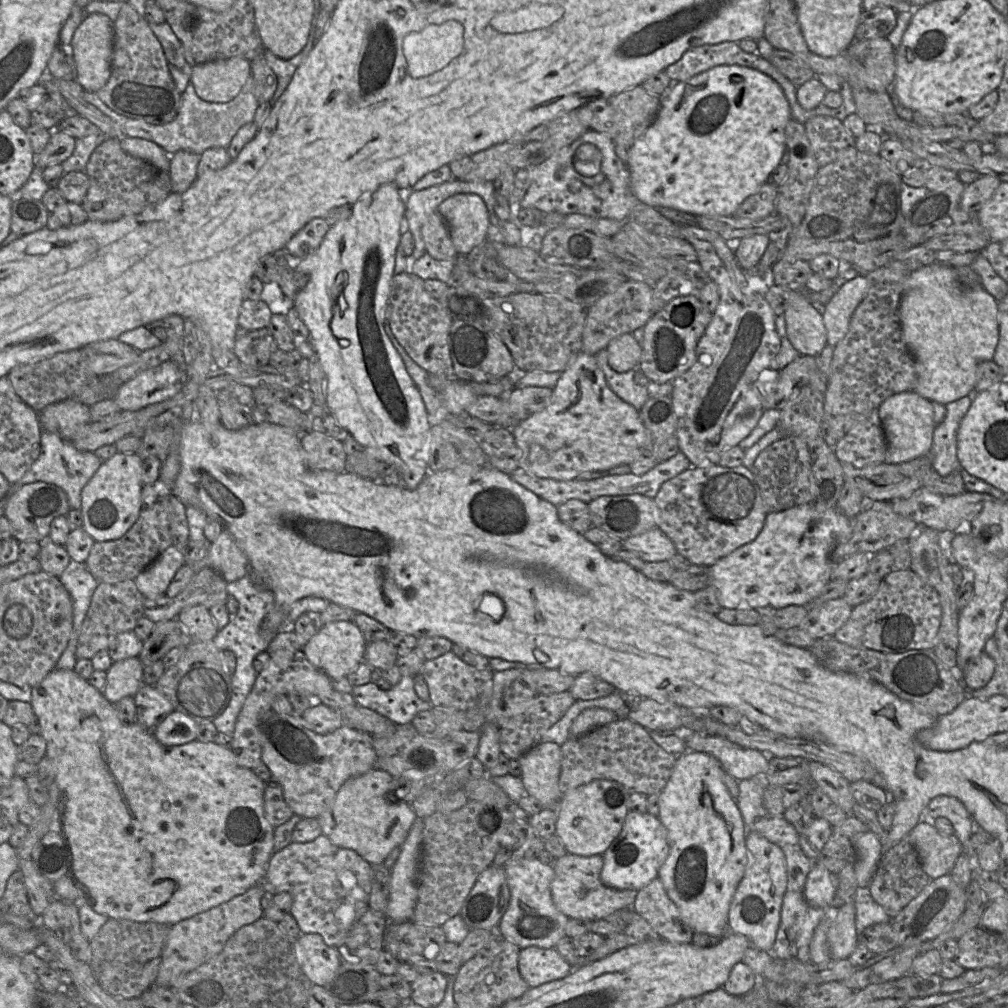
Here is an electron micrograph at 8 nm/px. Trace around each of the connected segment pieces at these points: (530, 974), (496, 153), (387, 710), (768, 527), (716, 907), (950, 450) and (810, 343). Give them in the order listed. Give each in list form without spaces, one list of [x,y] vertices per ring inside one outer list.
[[[529,946],[520,950],[518,968],[530,988],[567,976],[573,967],[556,948]]]
[[[583,105],[573,111],[558,116],[547,123],[535,127],[530,132],[522,136],[518,136],[512,140],[508,140],[479,151],[470,156],[471,169],[464,178],[460,180],[494,181],[500,172],[507,168],[517,170],[521,168],[534,167],[590,130],[591,120],[591,110],[589,110],[587,106]]]
[[[402,676],[389,690],[381,690],[373,682],[354,686],[351,692],[355,702],[390,719],[396,725],[410,724],[421,711],[431,710],[429,701],[423,701],[414,690],[414,676]]]
[[[803,504],[781,512],[766,515],[758,536],[709,566],[710,585],[715,589],[722,608],[757,609],[760,607],[784,608],[789,605],[807,606],[820,595],[831,580],[835,566],[833,553],[839,545],[848,542],[853,532],[853,522],[837,508],[817,510]]]
[[[686,751],[677,757],[672,774],[660,792],[658,818],[665,827],[669,840],[669,855],[658,871],[669,898],[693,932],[722,938],[728,930],[728,913],[735,891],[742,880],[746,864],[747,828],[724,782],[724,770],[713,756]]]
[[[969,394],[946,404],[945,418],[934,429],[929,456],[933,469],[943,477],[964,470],[957,458],[957,433],[972,399],[973,394]]]
[[[799,293],[785,310],[787,337],[802,356],[817,356],[827,345],[827,331],[822,314]]]

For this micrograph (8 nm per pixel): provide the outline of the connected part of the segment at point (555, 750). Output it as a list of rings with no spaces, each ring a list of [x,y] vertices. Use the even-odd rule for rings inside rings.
[[[554,742],[539,743],[518,760],[527,795],[536,798],[543,809],[557,812],[561,800],[561,746]]]

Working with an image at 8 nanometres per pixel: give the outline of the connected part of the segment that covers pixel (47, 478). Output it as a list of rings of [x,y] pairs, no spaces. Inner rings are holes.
[[[44,430],[41,433],[41,453],[30,470],[19,480],[18,487],[34,482],[45,482],[62,488],[68,496],[71,509],[81,510],[82,490],[102,464],[102,460],[92,451],[76,449],[72,441],[61,438],[56,433]]]

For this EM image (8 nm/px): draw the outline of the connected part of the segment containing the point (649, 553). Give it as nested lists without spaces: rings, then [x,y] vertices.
[[[657,527],[624,540],[622,547],[645,562],[668,561],[677,554],[673,542]]]

